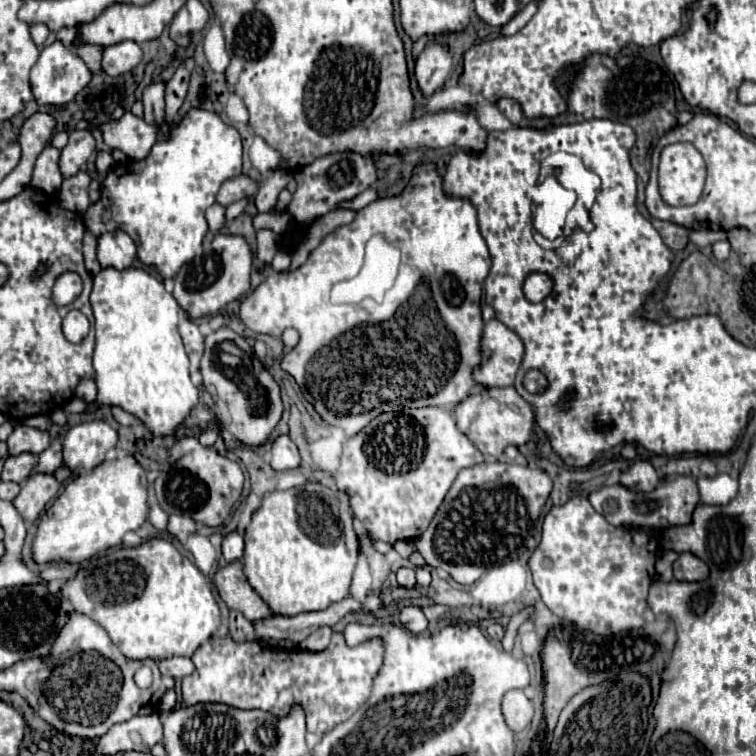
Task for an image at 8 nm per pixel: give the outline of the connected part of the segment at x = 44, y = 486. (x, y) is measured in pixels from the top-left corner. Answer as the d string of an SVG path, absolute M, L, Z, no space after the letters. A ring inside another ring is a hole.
M34 474L22 484L20 494L14 498L14 508L20 512L24 522L34 522L56 496L58 488L60 484L52 474Z

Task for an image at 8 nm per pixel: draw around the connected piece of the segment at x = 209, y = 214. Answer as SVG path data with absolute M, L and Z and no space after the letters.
M210 206L210 208L206 208L206 220L208 220L210 230L218 232L222 228L222 224L226 222L224 220L224 208L222 206Z

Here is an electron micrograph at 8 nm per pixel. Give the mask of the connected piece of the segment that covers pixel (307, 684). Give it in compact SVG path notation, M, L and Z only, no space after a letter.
M340 632L332 634L330 648L320 652L308 650L274 650L260 640L234 642L230 636L214 638L202 644L192 662L196 670L182 680L182 698L186 706L200 702L220 702L240 710L264 710L274 716L288 716L292 706L302 706L306 728L324 736L340 722L348 720L372 690L372 678L380 670L382 644L370 640L350 648Z

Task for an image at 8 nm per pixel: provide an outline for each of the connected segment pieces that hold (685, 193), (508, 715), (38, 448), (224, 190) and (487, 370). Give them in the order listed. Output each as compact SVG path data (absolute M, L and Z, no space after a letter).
M680 142L672 146L672 160L670 160L670 202L676 206L696 204L704 190L706 182L706 166L700 158L700 152L688 144Z
M510 690L508 694L504 694L502 712L504 712L504 718L506 718L508 726L514 732L522 732L534 716L534 706L522 690Z
M16 426L8 438L8 452L14 456L22 452L40 454L50 446L50 442L52 438L46 430L38 430L30 426Z
M238 176L238 178L230 178L224 182L224 186L220 188L218 196L216 196L216 202L222 204L222 206L230 206L232 202L238 202L242 200L242 194L244 196L250 196L256 188L256 182L254 180L248 180L244 176Z
M492 318L484 324L480 348L486 350L486 354L480 366L472 372L474 382L482 386L512 386L524 358L520 336L500 320Z

